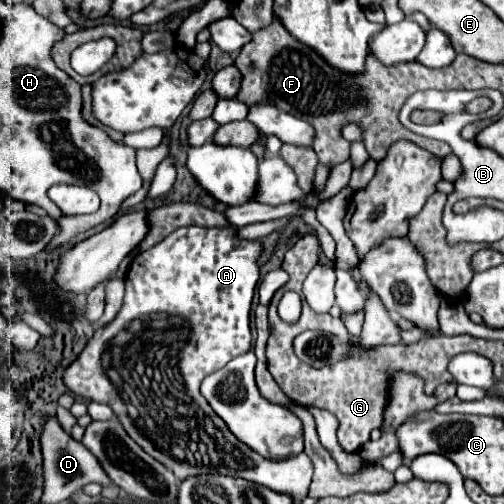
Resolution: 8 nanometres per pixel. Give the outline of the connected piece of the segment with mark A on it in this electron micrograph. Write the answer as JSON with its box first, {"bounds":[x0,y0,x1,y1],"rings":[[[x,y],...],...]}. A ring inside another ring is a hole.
{"bounds":[64,226,314,502],"rings":[[[184,226],[174,230],[172,234],[168,234],[160,244],[156,244],[154,248],[140,252],[138,256],[134,256],[128,276],[126,276],[126,298],[124,298],[124,306],[120,310],[120,314],[116,316],[116,320],[112,320],[110,324],[106,324],[106,328],[100,328],[94,332],[94,336],[88,340],[88,344],[84,346],[84,350],[80,352],[80,356],[64,370],[64,384],[66,388],[74,394],[80,396],[84,400],[90,402],[102,402],[108,404],[114,414],[118,416],[122,428],[128,432],[128,436],[144,450],[148,452],[152,458],[156,458],[160,464],[164,464],[168,470],[174,472],[174,476],[178,478],[178,482],[190,478],[190,476],[200,476],[200,474],[220,474],[220,476],[232,476],[232,478],[244,478],[250,480],[254,484],[262,484],[266,488],[274,488],[276,492],[286,492],[290,496],[294,496],[294,500],[302,502],[308,494],[308,486],[314,474],[314,466],[312,460],[306,456],[306,452],[288,458],[288,460],[266,460],[260,454],[256,454],[252,448],[248,448],[246,444],[242,444],[228,428],[226,424],[222,424],[222,418],[218,414],[212,412],[212,408],[206,404],[206,400],[200,396],[198,386],[194,386],[192,382],[202,382],[210,372],[224,368],[232,358],[246,354],[250,350],[250,342],[252,342],[252,334],[250,334],[250,306],[252,306],[252,296],[254,296],[254,288],[258,284],[260,278],[260,266],[258,266],[258,258],[262,254],[262,244],[254,242],[254,240],[242,240],[238,238],[238,228],[234,226],[224,226],[224,228],[202,228],[202,226]]]}

